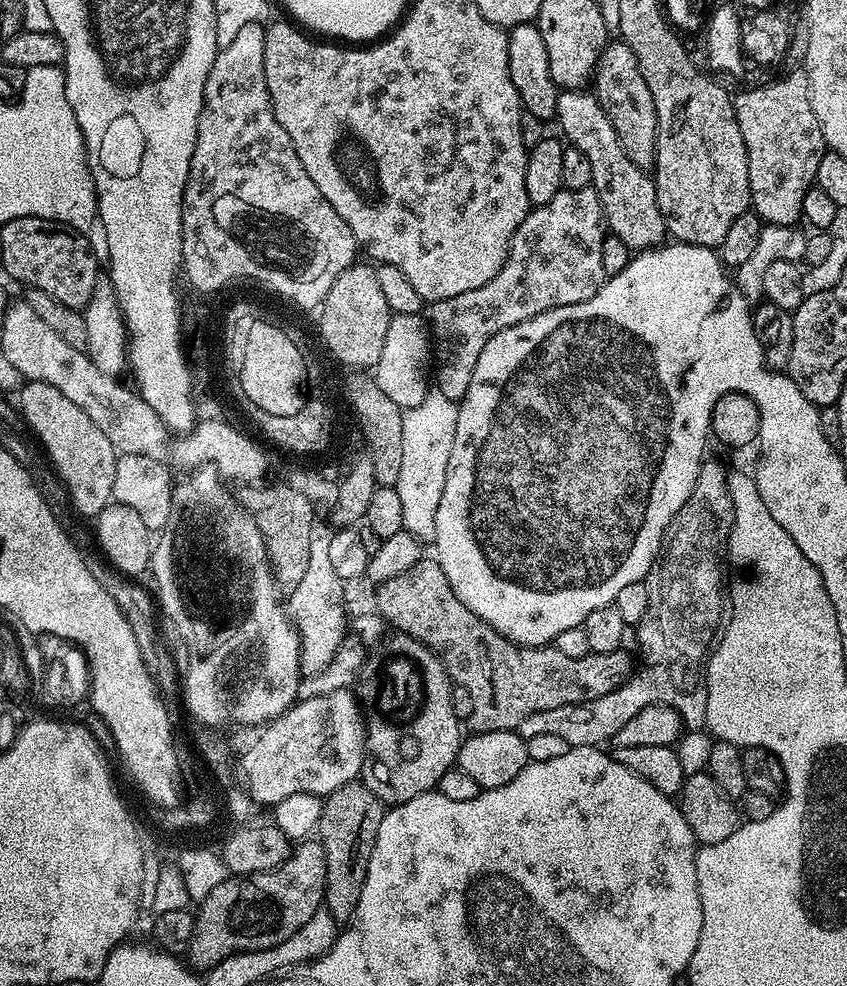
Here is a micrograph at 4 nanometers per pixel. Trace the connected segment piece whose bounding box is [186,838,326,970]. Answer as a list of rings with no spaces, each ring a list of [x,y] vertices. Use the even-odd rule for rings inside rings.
[[[305,838],[293,847],[292,853],[276,868],[271,868],[249,876],[229,875],[228,879],[210,891],[195,909],[193,930],[186,941],[186,960],[193,969],[207,970],[228,960],[235,952],[257,952],[267,948],[277,948],[286,938],[293,936],[324,903],[326,890],[326,850],[316,838]]]

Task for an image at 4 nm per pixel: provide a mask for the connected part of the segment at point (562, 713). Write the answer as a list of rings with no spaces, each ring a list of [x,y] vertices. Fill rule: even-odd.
[[[711,458],[705,459],[700,466],[700,473],[696,479],[696,489],[690,494],[690,498],[686,498],[686,502],[682,506],[682,510],[678,510],[678,514],[674,514],[674,518],[670,522],[670,526],[664,532],[664,541],[660,544],[660,553],[656,555],[656,561],[652,563],[652,569],[648,571],[646,577],[646,583],[648,589],[650,590],[650,606],[646,606],[646,614],[642,614],[642,622],[635,629],[636,640],[640,643],[640,656],[638,652],[638,660],[640,664],[648,665],[648,670],[646,672],[656,672],[656,674],[648,674],[644,676],[644,682],[648,678],[648,684],[654,684],[654,690],[646,690],[644,692],[644,698],[642,694],[636,696],[636,686],[642,684],[642,680],[635,680],[630,682],[630,686],[625,686],[622,690],[622,684],[618,685],[614,690],[610,690],[610,694],[602,694],[602,698],[594,698],[593,700],[587,700],[581,704],[567,704],[566,706],[554,706],[550,710],[542,710],[541,712],[535,712],[530,714],[530,718],[526,718],[520,723],[519,733],[524,737],[525,740],[534,738],[534,734],[558,734],[558,738],[562,738],[569,744],[569,746],[574,748],[594,748],[597,746],[604,746],[604,743],[607,745],[611,741],[614,734],[618,734],[618,730],[622,730],[622,726],[626,726],[626,718],[634,718],[634,714],[638,714],[640,710],[646,710],[646,706],[651,704],[665,704],[670,706],[675,712],[680,712],[682,709],[686,708],[686,718],[684,720],[685,729],[688,730],[700,730],[705,727],[706,721],[708,719],[708,678],[707,678],[707,665],[709,659],[712,655],[712,650],[708,645],[708,640],[714,638],[712,632],[714,632],[714,626],[718,622],[718,616],[722,616],[720,608],[730,608],[730,592],[726,587],[726,580],[724,584],[724,568],[726,569],[726,549],[728,547],[728,535],[732,533],[732,518],[734,515],[734,509],[732,507],[732,499],[728,493],[728,477],[729,473],[724,472],[724,468],[716,460],[711,460]]]

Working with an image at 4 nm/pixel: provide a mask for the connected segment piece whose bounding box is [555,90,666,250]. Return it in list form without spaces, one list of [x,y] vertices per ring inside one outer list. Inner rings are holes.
[[[588,90],[561,91],[555,123],[564,131],[563,139],[571,147],[582,150],[590,162],[592,189],[600,199],[607,231],[622,238],[633,250],[661,247],[666,240],[666,229],[658,206],[656,181],[645,169],[634,166],[634,162],[626,158],[626,150],[622,150],[622,142],[618,142],[618,134],[614,126],[610,126],[610,118],[606,118],[595,95]]]

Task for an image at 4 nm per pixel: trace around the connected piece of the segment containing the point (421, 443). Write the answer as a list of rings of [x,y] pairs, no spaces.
[[[430,390],[418,406],[403,409],[402,470],[398,473],[398,498],[402,502],[404,531],[421,542],[436,539],[438,502],[442,502],[442,486],[446,484],[446,466],[454,446],[454,430],[458,426],[457,401],[446,394]]]

